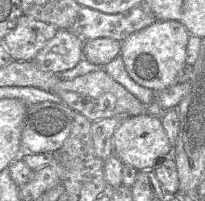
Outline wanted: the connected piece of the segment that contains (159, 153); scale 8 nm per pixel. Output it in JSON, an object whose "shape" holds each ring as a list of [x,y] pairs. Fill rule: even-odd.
{"shape":[[[141,114],[124,119],[113,135],[113,154],[138,171],[153,169],[174,147],[159,115]]]}

